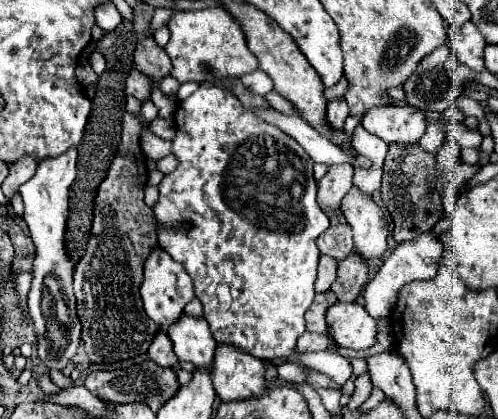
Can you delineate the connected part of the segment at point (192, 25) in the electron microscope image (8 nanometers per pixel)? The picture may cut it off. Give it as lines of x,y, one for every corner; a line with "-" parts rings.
208,7
202,11
174,11
168,21
170,41
164,51
172,59
172,77
180,83
190,81
216,81
218,77
242,77
256,71
258,61
246,45
246,37
240,25
220,7

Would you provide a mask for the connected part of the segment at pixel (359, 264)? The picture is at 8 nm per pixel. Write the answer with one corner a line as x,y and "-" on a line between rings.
352,251
350,257
338,261
336,269
336,281
332,283
332,293
338,297
338,301
352,303
368,283
368,263
360,253

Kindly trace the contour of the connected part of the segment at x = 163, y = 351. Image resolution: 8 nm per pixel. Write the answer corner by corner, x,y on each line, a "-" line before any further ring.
160,331
160,333
156,335
156,339
152,341
152,345
150,345
150,349
148,349
148,355
150,355
150,359
156,361
160,367
176,367
176,365
178,365
178,357
176,357
176,353
172,351
172,341
170,341
170,337
168,337
164,331

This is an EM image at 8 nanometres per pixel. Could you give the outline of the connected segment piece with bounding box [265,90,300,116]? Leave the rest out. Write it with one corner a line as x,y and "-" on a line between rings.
274,90
268,93
265,99
274,109
283,114
300,116
292,103
286,100
284,97
280,96

